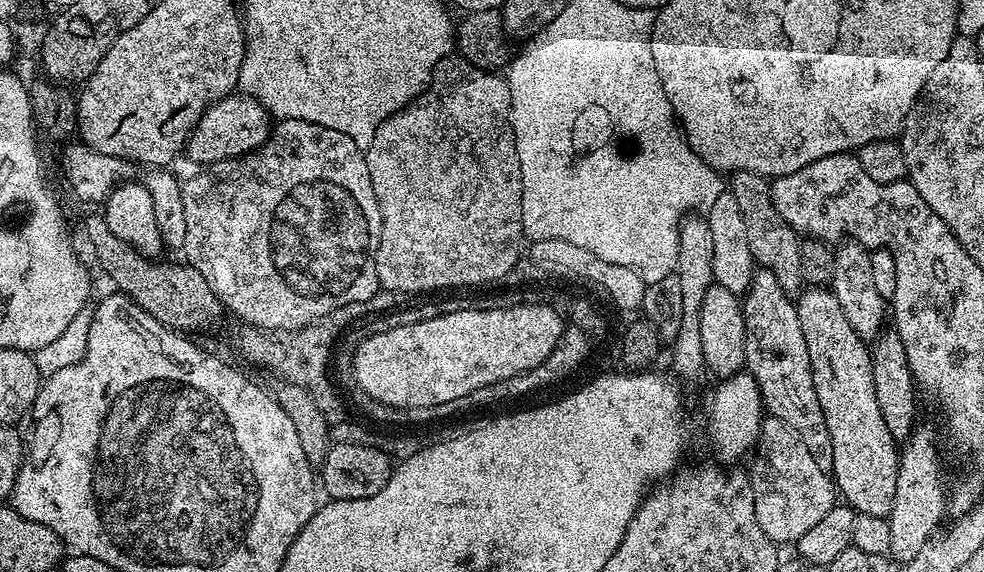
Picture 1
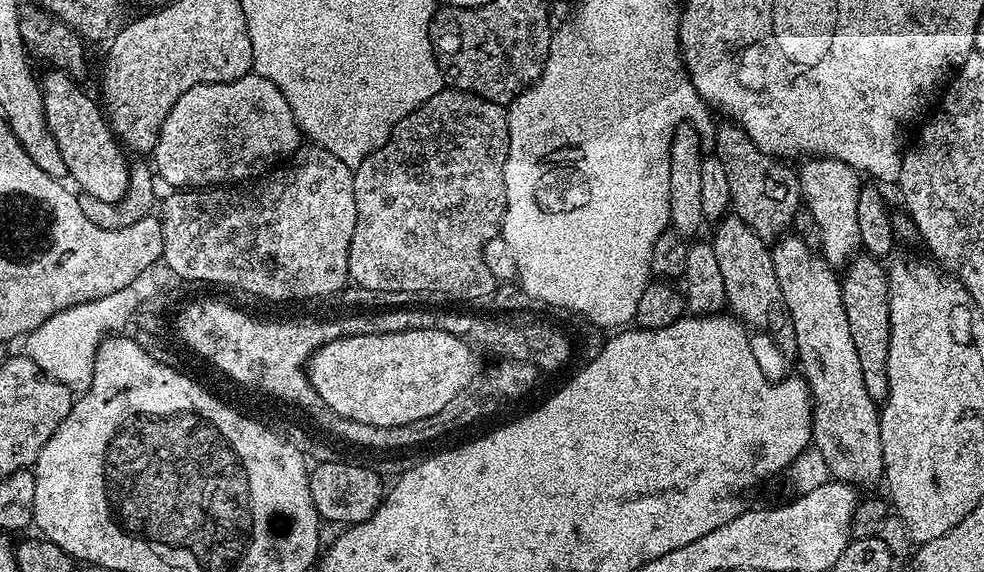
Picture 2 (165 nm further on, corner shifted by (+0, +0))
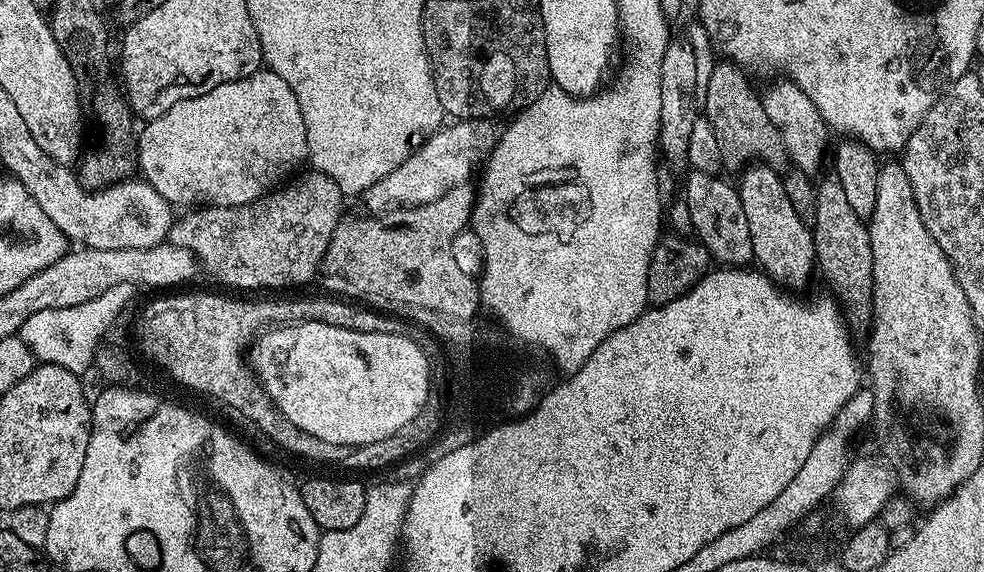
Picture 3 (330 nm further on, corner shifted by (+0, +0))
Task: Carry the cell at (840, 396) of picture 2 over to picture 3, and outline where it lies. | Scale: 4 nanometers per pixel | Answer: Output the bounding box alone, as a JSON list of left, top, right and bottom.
[738,162,817,289]

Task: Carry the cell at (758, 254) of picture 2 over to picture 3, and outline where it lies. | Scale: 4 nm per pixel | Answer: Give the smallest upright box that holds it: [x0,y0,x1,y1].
[682,171,753,268]

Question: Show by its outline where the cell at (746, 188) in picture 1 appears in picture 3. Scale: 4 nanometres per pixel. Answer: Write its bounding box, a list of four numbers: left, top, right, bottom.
[702,62,789,170]

